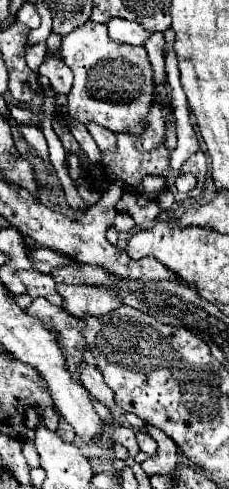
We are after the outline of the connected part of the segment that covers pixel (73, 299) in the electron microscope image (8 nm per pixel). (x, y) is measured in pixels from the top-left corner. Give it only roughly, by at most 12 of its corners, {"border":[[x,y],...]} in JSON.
{"border":[[56,285],[72,317],[102,317],[122,307],[108,289]]}

